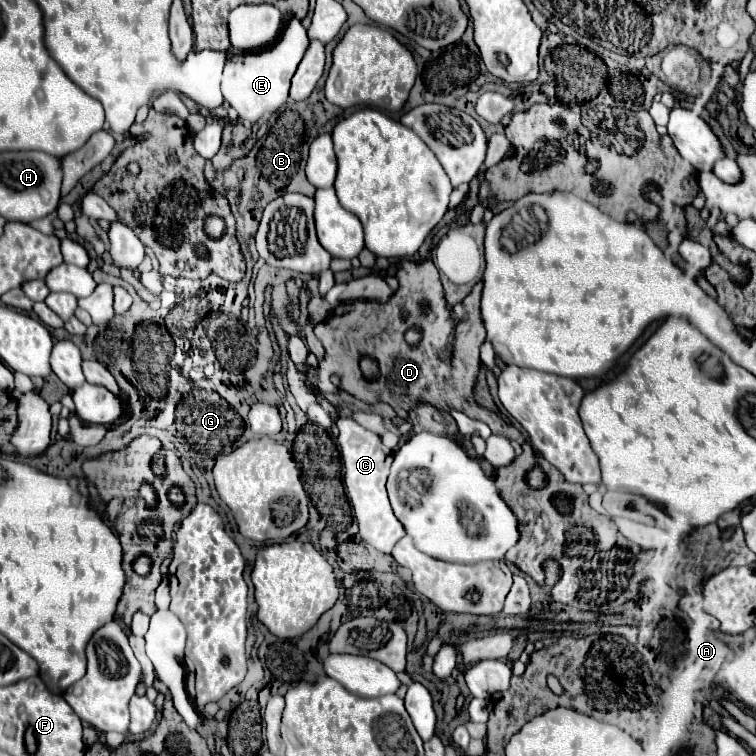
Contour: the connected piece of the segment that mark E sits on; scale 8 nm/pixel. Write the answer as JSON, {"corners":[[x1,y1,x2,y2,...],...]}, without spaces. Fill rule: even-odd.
{"corners":[[291,18,273,48,263,52,243,52,227,58,221,78,221,92,223,98,229,102,229,106,237,110,241,120,253,124,263,114,275,112,279,106,287,102,291,78,297,70,297,64,303,58,303,52,307,50,307,44,309,44,307,30,301,26,297,18]]}

